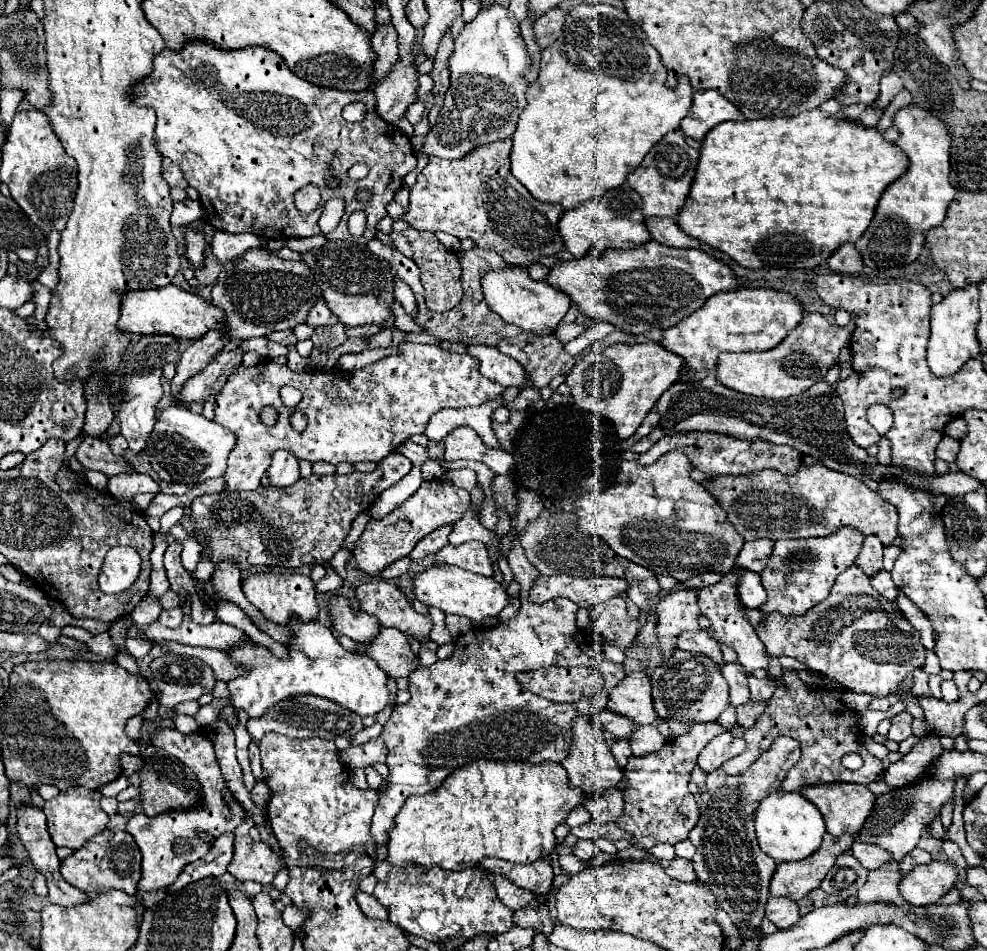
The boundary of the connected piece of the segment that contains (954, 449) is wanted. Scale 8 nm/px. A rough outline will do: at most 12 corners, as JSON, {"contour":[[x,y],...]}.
{"contour":[[944,436],[936,448],[936,456],[954,462],[960,442]]}

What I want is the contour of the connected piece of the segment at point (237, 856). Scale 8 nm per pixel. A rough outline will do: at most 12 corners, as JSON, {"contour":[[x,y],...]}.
{"contour":[[246,820],[234,830],[228,872],[270,884],[282,858],[256,844]]}

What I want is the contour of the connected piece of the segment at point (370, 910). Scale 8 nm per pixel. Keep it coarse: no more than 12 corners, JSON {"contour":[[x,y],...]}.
{"contour":[[358,892],[356,900],[366,916],[388,920],[388,910],[374,894]]}

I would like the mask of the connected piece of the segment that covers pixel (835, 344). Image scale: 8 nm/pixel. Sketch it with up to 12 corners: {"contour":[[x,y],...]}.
{"contour":[[820,312],[772,350],[720,354],[716,380],[770,400],[824,380],[857,315]]}

